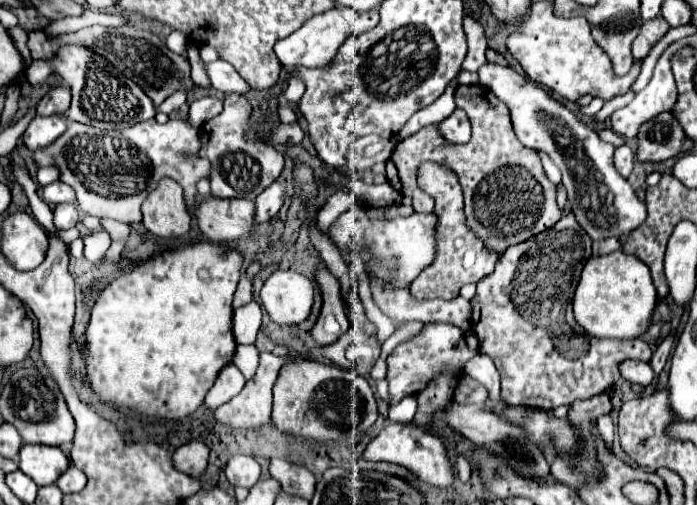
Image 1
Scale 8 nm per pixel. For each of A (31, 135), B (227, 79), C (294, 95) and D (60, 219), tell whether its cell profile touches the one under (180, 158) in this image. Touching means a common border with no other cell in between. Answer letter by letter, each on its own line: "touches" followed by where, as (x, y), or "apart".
A: touches (53, 141)
B: apart
C: apart
D: touches (78, 208)

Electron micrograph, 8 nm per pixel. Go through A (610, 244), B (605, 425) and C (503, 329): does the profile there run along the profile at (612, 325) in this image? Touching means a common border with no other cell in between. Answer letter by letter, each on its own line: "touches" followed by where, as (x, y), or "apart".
A: touches (605, 253)
B: apart
C: touches (580, 325)

